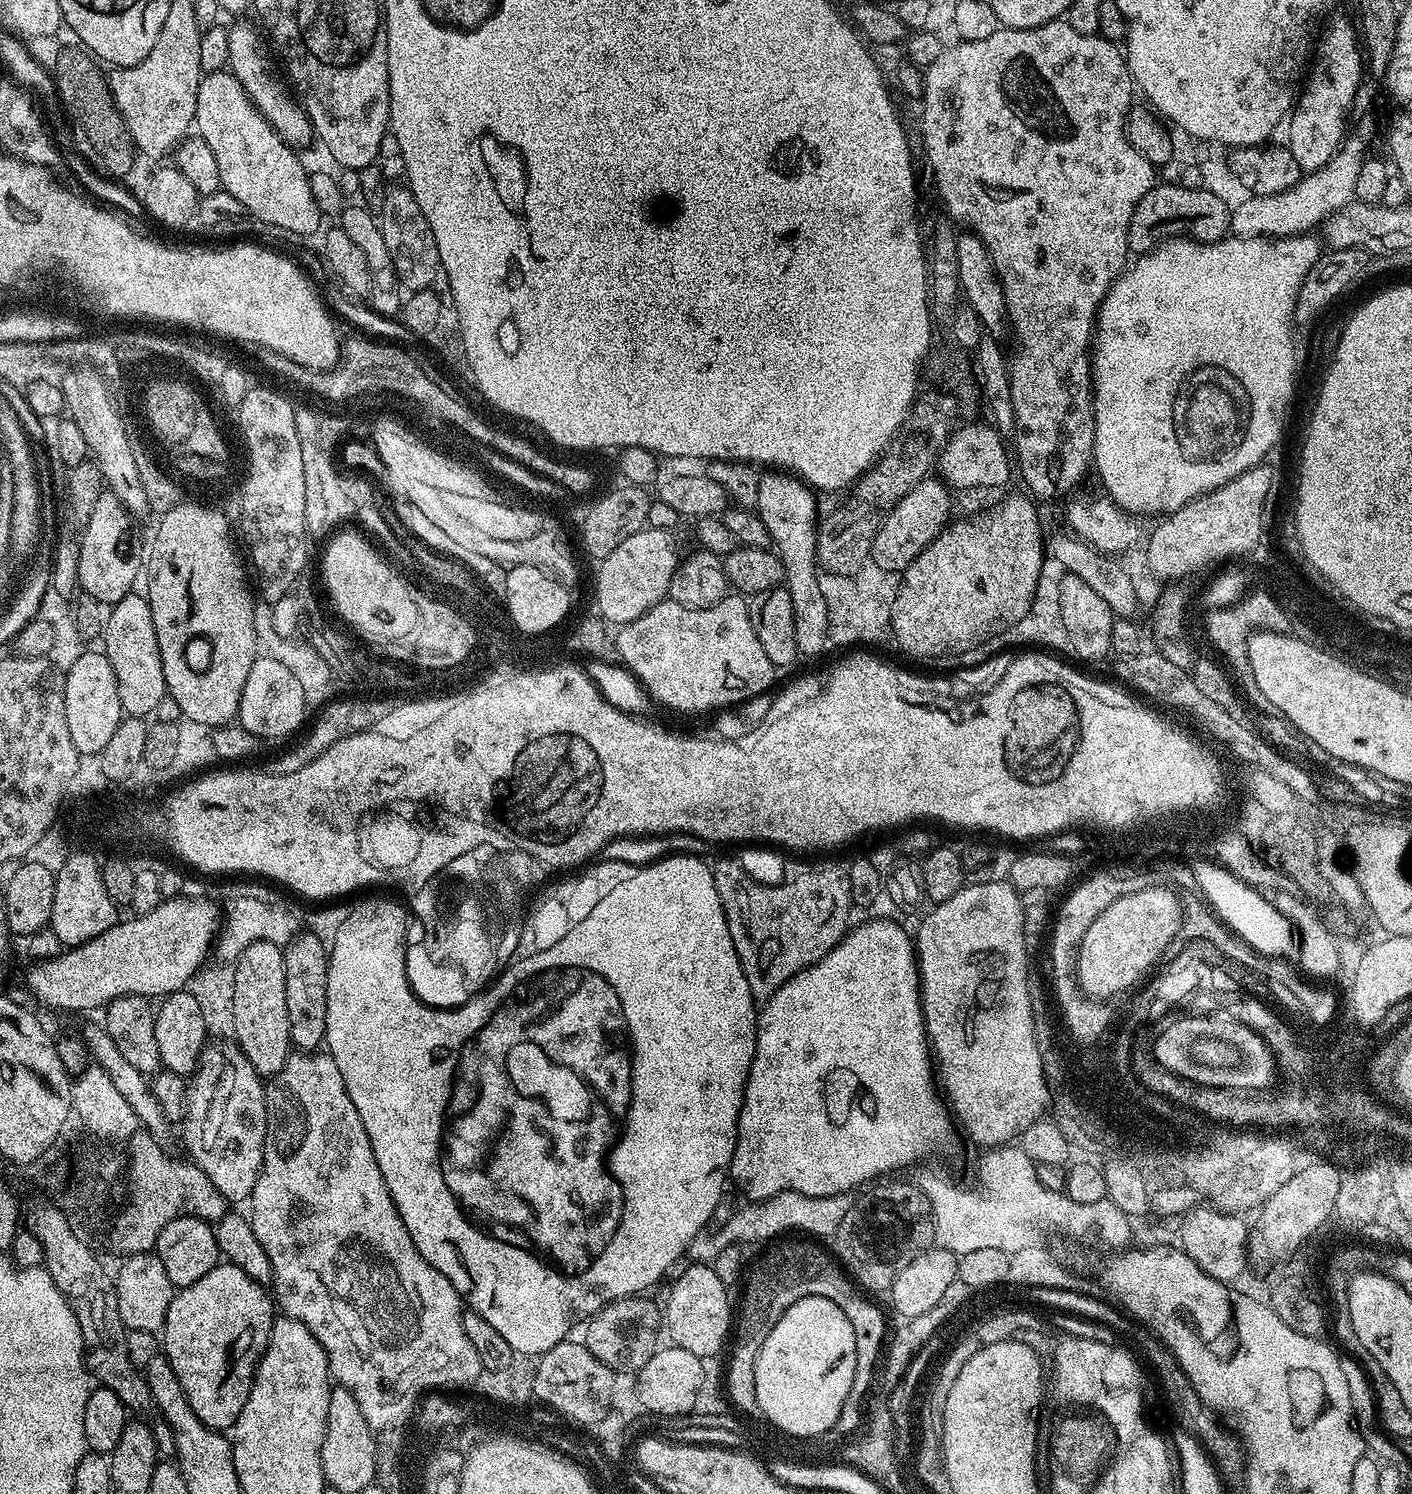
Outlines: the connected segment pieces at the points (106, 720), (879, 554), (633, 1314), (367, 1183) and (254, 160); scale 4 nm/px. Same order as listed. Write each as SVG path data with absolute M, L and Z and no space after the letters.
M103 651L84 652L69 668L66 668L64 685L66 686L66 726L70 729L70 742L74 742L81 757L99 757L102 746L106 746L106 742L110 742L114 730L118 730L120 721L125 717L122 702L118 698L118 678L114 678L114 666L110 666Z
M929 478L918 482L918 486L914 486L914 490L906 494L906 498L898 502L898 506L894 506L894 510L888 515L884 531L879 538L874 538L876 548L872 551L871 563L882 566L882 570L899 572L904 564L927 544L937 529L943 530L946 527L953 512L954 496L943 480Z
M644 1294L627 1296L621 1300L610 1302L602 1310L598 1310L583 1325L582 1343L613 1373L629 1372L635 1374L654 1358L654 1354L661 1347L660 1332L662 1336L662 1308L658 1303L647 1300Z
M301 1052L289 1055L286 1066L264 1085L266 1098L266 1138L264 1139L264 1166L260 1177L250 1197L252 1209L246 1212L252 1221L254 1238L266 1250L266 1258L270 1258L272 1267L271 1291L274 1293L275 1303L279 1311L285 1316L294 1318L318 1338L322 1350L326 1350L328 1371L331 1379L341 1388L348 1388L354 1398L358 1398L358 1407L362 1410L362 1418L370 1422L370 1408L374 1408L374 1390L376 1390L376 1370L374 1362L380 1362L388 1350L394 1354L396 1336L412 1336L412 1392L424 1386L424 1380L454 1380L454 1384L465 1384L473 1380L476 1372L481 1368L478 1350L466 1338L466 1330L462 1330L462 1297L454 1290L450 1278L446 1278L414 1246L414 1238L410 1238L410 1230L406 1230L406 1222L398 1214L394 1206L394 1198L390 1198L390 1190L386 1190L386 1178L382 1178L382 1170L378 1170L378 1162L374 1158L374 1150L370 1146L370 1138L366 1138L366 1126L362 1126L362 1118L358 1118L358 1110L354 1110L354 1102L350 1102L350 1094L346 1094L346 1082L342 1082L342 1074L334 1062L334 1058L327 1054L316 1052Z
M230 71L209 72L201 75L200 85L198 86L198 106L196 107L196 122L194 128L198 135L210 146L211 153L214 154L215 161L218 164L218 178L220 179L221 189L225 192L229 192L231 196L236 198L238 202L242 204L245 213L247 213L249 217L252 215L254 219L261 220L262 223L269 224L272 228L281 228L282 231L293 232L296 236L312 236L316 231L318 231L317 233L321 231L320 221L322 221L322 215L318 203L314 200L314 194L311 193L309 169L304 169L303 162L296 157L299 156L297 149L291 148L291 146L269 126L266 122L266 118L262 116L259 109L252 104L252 100L247 96L246 90L239 84L238 78L232 75Z

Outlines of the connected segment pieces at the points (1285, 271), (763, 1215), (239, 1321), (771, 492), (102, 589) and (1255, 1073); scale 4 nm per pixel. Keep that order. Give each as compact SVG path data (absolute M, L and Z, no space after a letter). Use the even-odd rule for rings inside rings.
M1232 234L1225 239L1216 241L1214 244L1202 244L1187 238L1173 238L1157 244L1151 252L1137 255L1120 273L1115 282L1112 283L1106 298L1100 303L1100 313L1096 316L1094 339L1090 345L1090 355L1092 357L1092 409L1094 410L1094 450L1092 454L1095 475L1096 472L1100 475L1100 480L1104 483L1105 490L1109 492L1105 493L1117 507L1123 508L1125 512L1135 514L1137 517L1156 516L1155 518L1163 518L1169 512L1176 512L1182 506L1186 506L1191 500L1196 500L1199 496L1205 496L1207 492L1213 492L1222 486L1226 486L1234 478L1238 478L1238 474L1242 474L1258 464L1263 464L1269 459L1267 457L1268 451L1279 442L1280 435L1284 432L1284 419L1288 416L1288 407L1291 406L1292 395L1296 392L1296 344L1292 341L1292 328L1294 329L1294 321L1296 319L1296 299L1306 274L1310 274L1310 270L1322 255L1320 244L1322 248L1321 237L1316 234L1278 236L1275 238Z
M780 1191L770 1199L751 1201L736 1211L720 1228L712 1231L702 1230L695 1235L686 1253L687 1259L693 1263L713 1263L718 1254L725 1252L733 1246L744 1246L762 1242L773 1241L788 1230L797 1229L800 1234L822 1239L826 1236L833 1237L842 1218L846 1216L851 1204L851 1199L845 1194L830 1195L826 1198L814 1198L810 1195L798 1194L797 1191Z
M227 1262L217 1264L210 1274L198 1278L194 1286L186 1286L173 1295L162 1329L162 1354L170 1366L174 1366L174 1374L178 1374L178 1382L182 1382L182 1390L186 1390L190 1410L198 1414L207 1428L231 1429L238 1414L242 1414L242 1406L246 1406L246 1398L250 1398L256 1368L272 1333L273 1319L274 1300L269 1289Z
M766 472L759 477L756 511L770 531L773 547L783 564L784 586L794 609L794 628L800 655L816 656L830 640L832 614L829 599L820 588L816 558L819 531L817 495L803 480L785 472Z
M105 490L94 505L93 512L83 521L79 533L80 553L75 583L79 591L94 598L100 605L111 606L137 587L136 575L142 572L142 560L136 557L136 544L132 541L131 512L118 502L114 493Z
M1208 1012L1206 1016L1192 1016L1169 1024L1155 1039L1153 1052L1158 1062L1166 1066L1175 1076L1186 1078L1198 1085L1211 1088L1262 1089L1268 1090L1277 1079L1278 1069L1271 1048L1260 1035L1236 1020L1227 1012ZM1202 1039L1218 1040L1230 1045L1241 1058L1229 1067L1201 1065L1194 1057L1196 1044ZM1274 1080L1274 1082L1273 1082Z

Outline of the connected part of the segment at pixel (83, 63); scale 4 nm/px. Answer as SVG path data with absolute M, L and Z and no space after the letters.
M64 50L57 58L54 65L56 95L60 98L63 111L68 111L72 119L76 144L88 159L87 167L103 177L116 178L119 172L127 171L133 162L131 153L137 149L136 143L122 114L116 109L105 73L100 73L101 65L87 51L79 51Z

